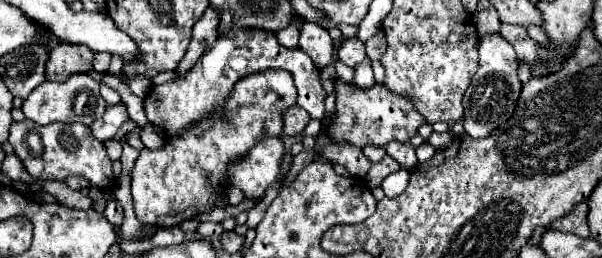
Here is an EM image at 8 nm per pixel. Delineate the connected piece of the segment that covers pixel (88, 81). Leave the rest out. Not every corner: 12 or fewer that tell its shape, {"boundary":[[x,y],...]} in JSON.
{"boundary":[[84,72],[42,82],[22,112],[36,124],[82,122],[104,114],[100,82]]}

